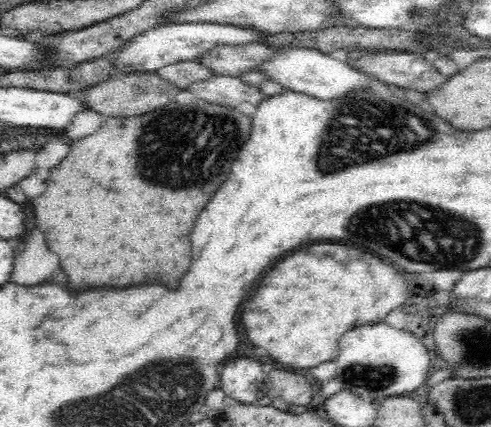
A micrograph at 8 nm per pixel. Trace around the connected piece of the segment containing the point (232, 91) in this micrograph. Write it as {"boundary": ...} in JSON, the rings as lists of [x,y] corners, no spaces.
{"boundary":[[[215,74],[208,80],[192,82],[184,90],[190,97],[209,100],[211,103],[225,104],[236,108],[244,102],[258,106],[267,96],[257,86],[246,84],[240,77]]]}

